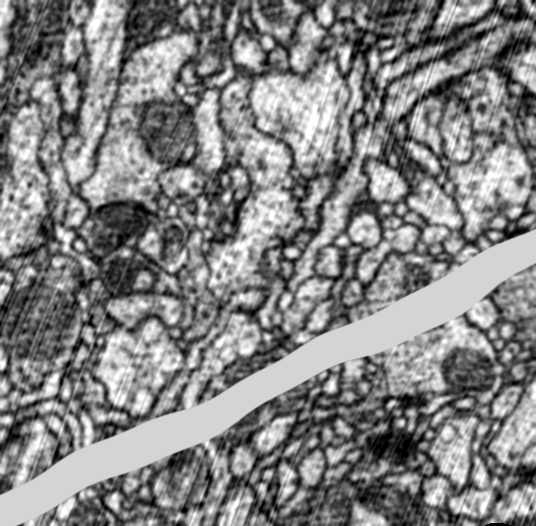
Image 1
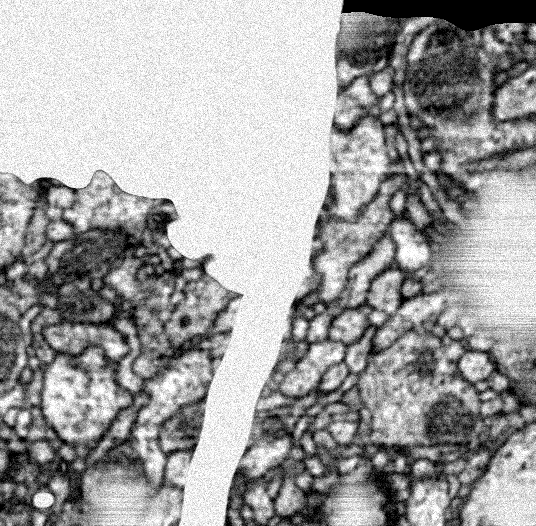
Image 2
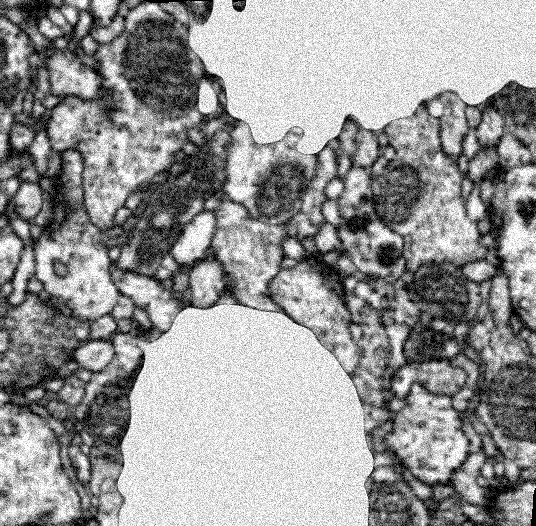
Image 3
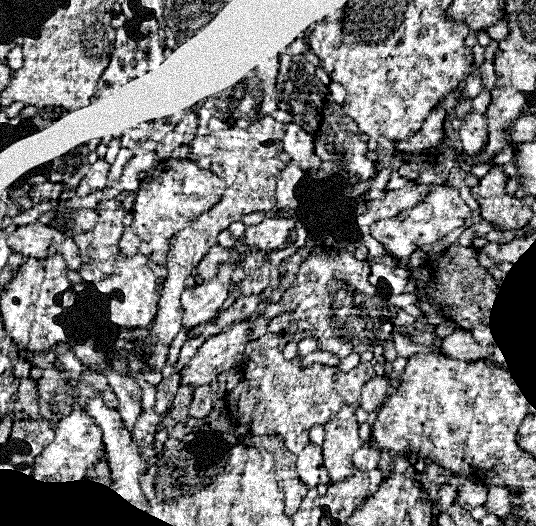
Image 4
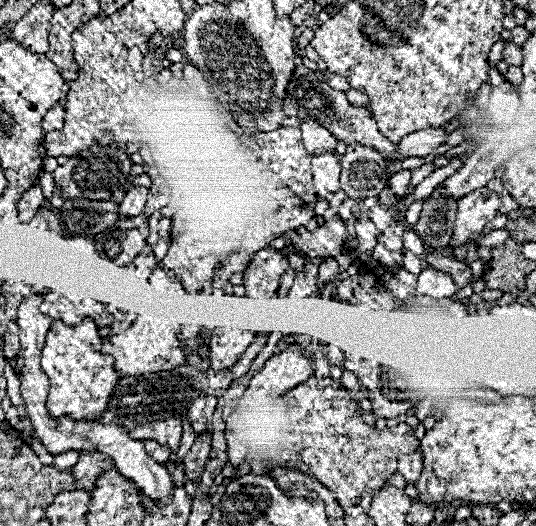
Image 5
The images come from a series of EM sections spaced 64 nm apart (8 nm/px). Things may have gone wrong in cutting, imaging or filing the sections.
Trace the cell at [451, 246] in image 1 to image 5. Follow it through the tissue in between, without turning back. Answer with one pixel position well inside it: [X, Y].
[392, 238]

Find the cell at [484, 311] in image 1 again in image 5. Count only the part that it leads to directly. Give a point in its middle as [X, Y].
[439, 286]

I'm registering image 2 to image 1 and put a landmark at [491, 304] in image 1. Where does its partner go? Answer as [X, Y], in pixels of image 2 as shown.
[486, 358]

